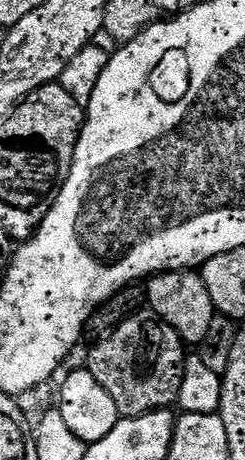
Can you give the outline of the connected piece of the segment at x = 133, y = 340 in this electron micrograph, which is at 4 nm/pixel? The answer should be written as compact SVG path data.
M142 310L135 316L128 316L109 336L98 339L89 352L87 369L94 375L107 394L111 396L121 418L145 416L148 412L159 412L174 407L179 398L179 386L183 386L183 370L187 345L171 326L167 326L152 311Z

